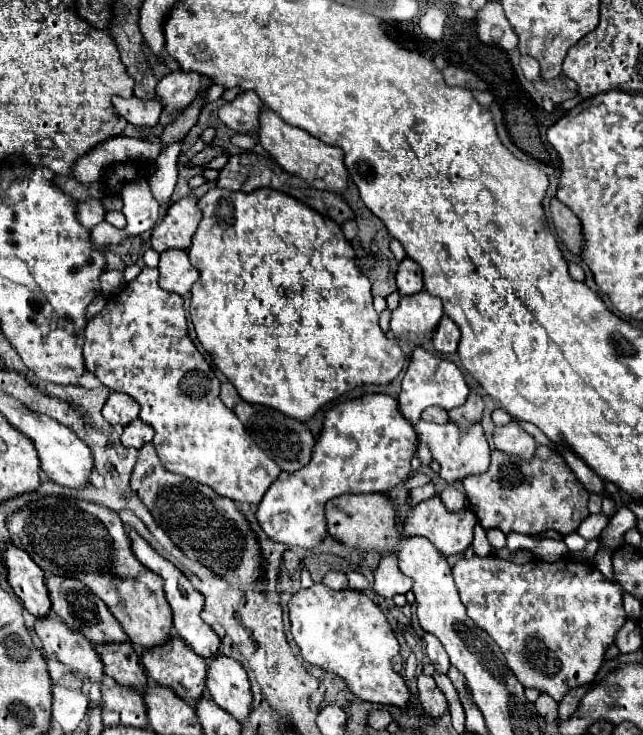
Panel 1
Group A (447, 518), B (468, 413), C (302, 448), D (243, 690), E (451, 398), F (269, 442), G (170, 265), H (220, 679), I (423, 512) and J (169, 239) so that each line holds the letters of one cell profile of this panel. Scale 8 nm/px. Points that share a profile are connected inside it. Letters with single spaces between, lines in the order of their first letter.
A I
B
C F
D H
E
G
J

